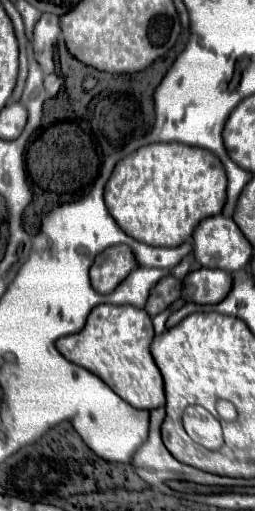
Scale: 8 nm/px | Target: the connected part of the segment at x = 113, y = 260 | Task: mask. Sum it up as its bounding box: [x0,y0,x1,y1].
[90,245,138,295]

